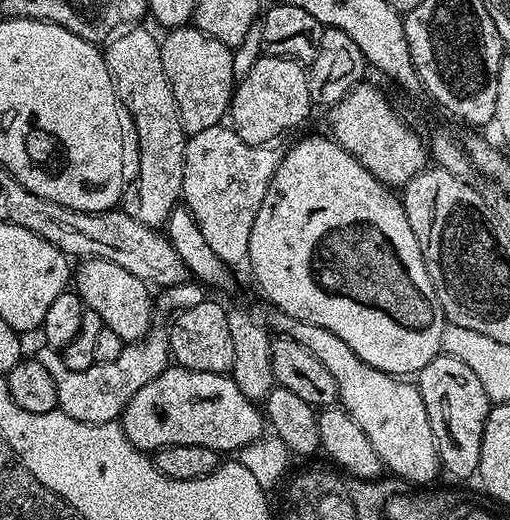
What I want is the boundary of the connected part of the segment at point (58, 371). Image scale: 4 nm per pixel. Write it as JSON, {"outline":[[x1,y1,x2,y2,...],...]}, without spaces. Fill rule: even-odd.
{"outline":[[154,327,142,340,125,344,119,357,110,361,97,362,86,371,72,371,63,362,61,352,48,346,39,346,36,360,54,378,58,388,57,408,61,413,70,415,78,422,100,425,102,422,115,421,123,413,126,403,134,395,153,381,166,368,169,368,171,349,168,332,165,328]]}

